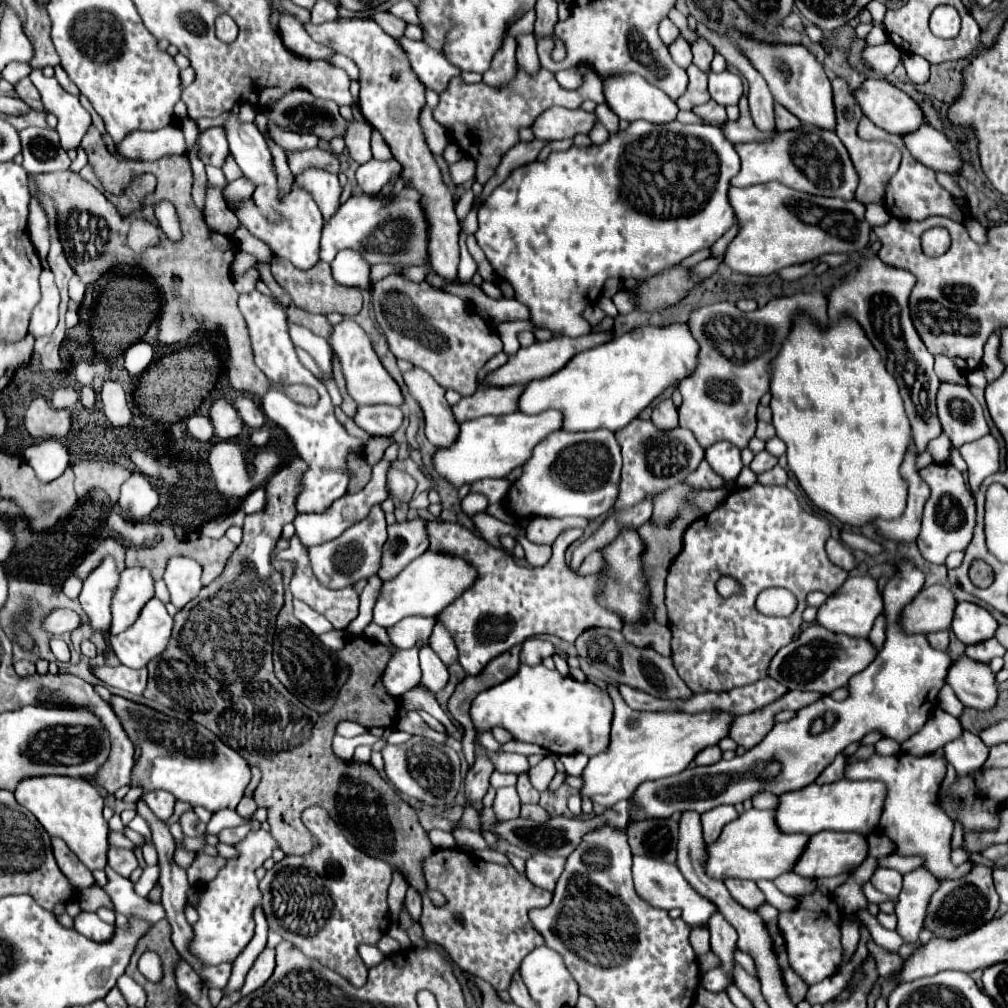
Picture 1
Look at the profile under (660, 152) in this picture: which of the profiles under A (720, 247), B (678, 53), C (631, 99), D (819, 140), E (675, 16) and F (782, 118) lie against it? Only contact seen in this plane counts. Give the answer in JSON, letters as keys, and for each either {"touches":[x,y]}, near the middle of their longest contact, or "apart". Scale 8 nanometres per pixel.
{"A":{"touches":[722,235]},"B":"apart","C":{"touches":[653,122]},"D":{"touches":[740,163]},"E":"apart","F":"apart"}

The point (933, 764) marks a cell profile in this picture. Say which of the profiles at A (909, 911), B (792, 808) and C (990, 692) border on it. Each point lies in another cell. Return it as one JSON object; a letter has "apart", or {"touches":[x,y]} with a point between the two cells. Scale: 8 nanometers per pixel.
{"A":{"touches":[932,873]},"B":{"touches":[885,795]},"C":"apart"}

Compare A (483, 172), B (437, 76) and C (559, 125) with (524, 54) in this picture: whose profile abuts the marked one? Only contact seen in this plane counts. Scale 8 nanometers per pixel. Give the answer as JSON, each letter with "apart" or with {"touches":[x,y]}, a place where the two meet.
{"A":{"touches":[527,71]},"B":"apart","C":"apart"}

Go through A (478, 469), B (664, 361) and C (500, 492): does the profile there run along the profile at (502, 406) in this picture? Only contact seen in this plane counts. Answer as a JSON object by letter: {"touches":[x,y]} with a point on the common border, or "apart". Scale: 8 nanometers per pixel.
{"A":{"touches":[490,414]},"B":{"touches":[519,398]},"C":"apart"}

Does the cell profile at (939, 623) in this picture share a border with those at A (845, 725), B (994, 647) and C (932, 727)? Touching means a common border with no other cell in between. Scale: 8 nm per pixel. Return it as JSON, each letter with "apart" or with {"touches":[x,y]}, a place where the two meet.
{"A":{"touches":[903,611]},"B":"apart","C":"apart"}

